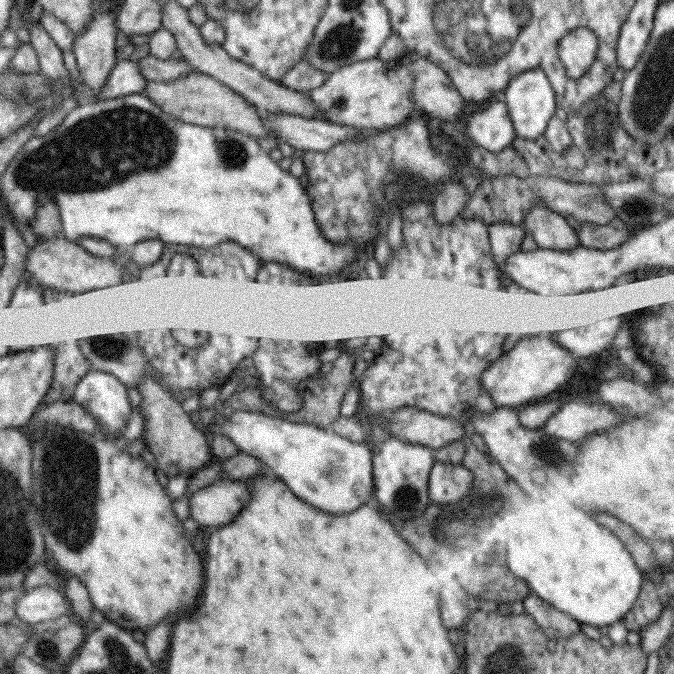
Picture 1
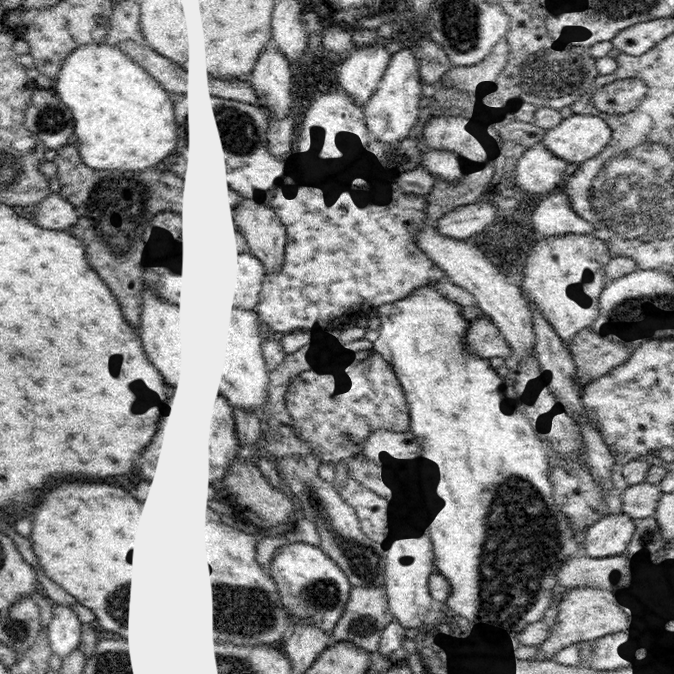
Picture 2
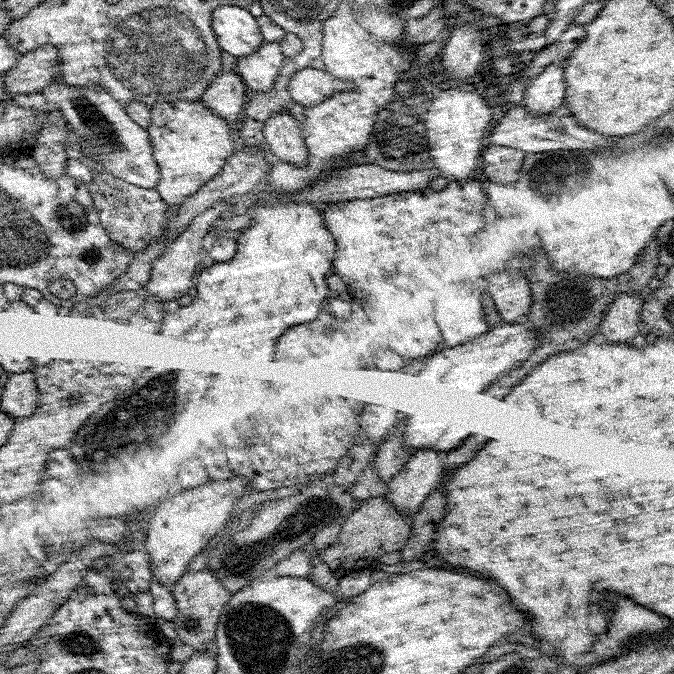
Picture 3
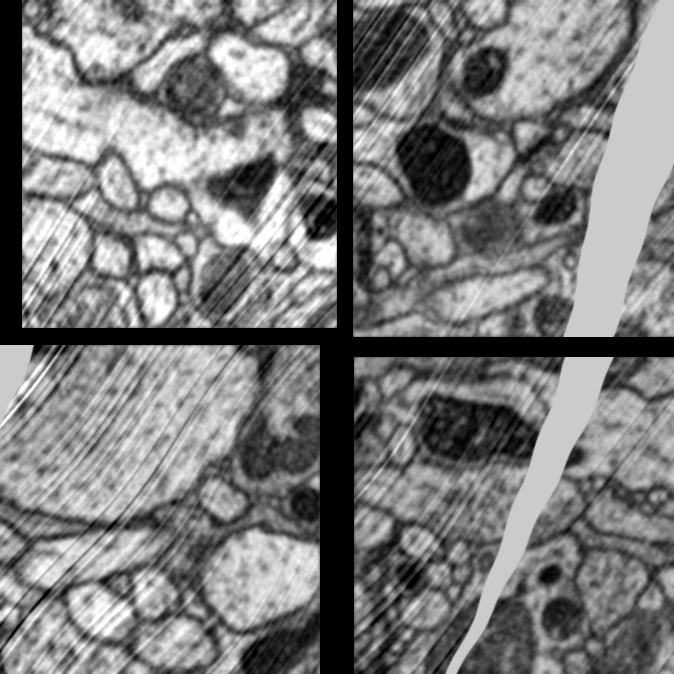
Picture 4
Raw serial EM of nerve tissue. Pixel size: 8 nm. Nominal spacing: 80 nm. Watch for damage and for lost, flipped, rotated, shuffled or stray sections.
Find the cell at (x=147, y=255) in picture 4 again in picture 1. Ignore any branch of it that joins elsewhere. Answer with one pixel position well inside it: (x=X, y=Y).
(x=492, y=128)

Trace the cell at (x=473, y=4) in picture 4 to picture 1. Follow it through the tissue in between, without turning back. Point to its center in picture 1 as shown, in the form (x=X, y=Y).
(x=39, y=604)

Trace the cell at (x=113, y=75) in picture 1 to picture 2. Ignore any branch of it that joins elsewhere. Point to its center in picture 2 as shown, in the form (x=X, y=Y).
(x=610, y=535)

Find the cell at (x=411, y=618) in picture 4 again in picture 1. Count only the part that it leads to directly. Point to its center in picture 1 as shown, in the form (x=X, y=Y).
(x=140, y=14)

